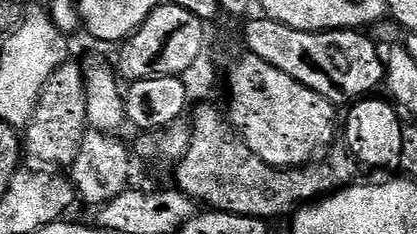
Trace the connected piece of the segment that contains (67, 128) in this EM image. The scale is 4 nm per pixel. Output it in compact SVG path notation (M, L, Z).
M69 61L52 74L50 81L46 81L40 99L36 103L36 112L32 114L32 120L23 132L22 147L27 158L29 155L30 158L37 159L40 162L37 164L40 165L51 165L56 169L67 168L76 160L76 151L84 139L87 122L84 73L79 62Z

